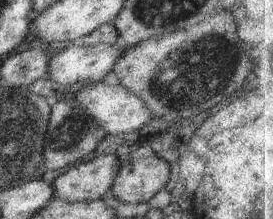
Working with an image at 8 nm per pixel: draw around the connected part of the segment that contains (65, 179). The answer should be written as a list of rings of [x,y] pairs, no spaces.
[[[99,155],[74,165],[53,180],[54,196],[70,203],[101,199],[109,194],[120,164],[118,156]]]

